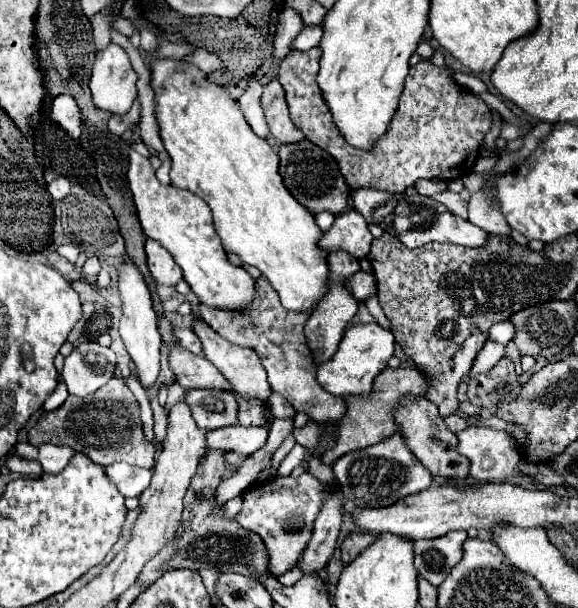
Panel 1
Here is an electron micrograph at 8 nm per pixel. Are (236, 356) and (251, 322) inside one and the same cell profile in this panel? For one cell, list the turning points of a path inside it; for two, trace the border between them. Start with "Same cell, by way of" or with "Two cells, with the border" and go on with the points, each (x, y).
Two cells, with the border (200, 319), (204, 320), (218, 335), (227, 339), (230, 343), (253, 349), (258, 354), (260, 363), (262, 363), (266, 370), (267, 380), (273, 392)

